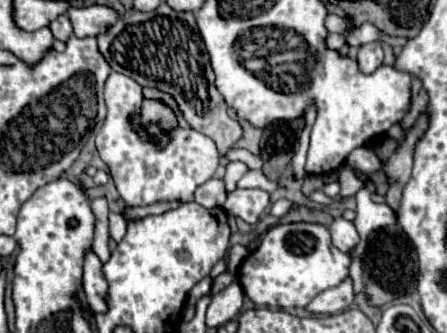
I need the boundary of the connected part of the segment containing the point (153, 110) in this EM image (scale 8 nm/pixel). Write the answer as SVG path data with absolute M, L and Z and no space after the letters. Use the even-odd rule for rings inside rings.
M145 99L143 101L143 113L141 113L141 121L155 121L155 123L161 123L165 129L171 129L177 125L177 119L173 115L173 111L161 103L161 101L151 101L151 99Z

